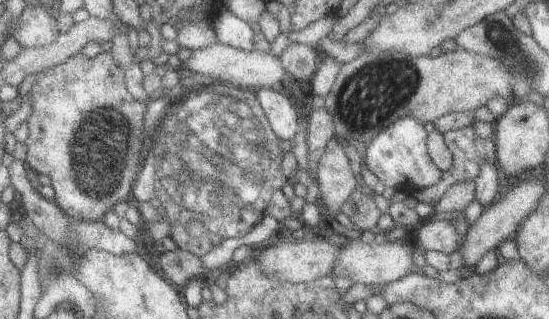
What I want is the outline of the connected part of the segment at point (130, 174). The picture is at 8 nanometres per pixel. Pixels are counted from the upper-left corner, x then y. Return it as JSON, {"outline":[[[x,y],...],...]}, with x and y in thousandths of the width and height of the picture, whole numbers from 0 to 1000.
{"outline":[[[146,160],[128,172],[115,197],[77,216],[62,229],[64,251],[58,260],[55,282],[47,292],[51,317],[55,317],[55,361],[47,379],[53,423],[47,429],[47,498],[42,511],[47,527],[66,536],[66,545],[78,545],[91,561],[91,586],[98,596],[97,636],[133,693],[177,693],[186,690],[191,668],[202,658],[208,636],[215,630],[237,627],[237,599],[240,574],[250,555],[251,530],[259,514],[255,498],[255,455],[259,455],[259,367],[266,339],[266,317],[248,317],[240,310],[237,292],[230,285],[224,266],[226,223],[208,197],[208,179],[197,163],[180,163],[168,182],[157,182]]]}

